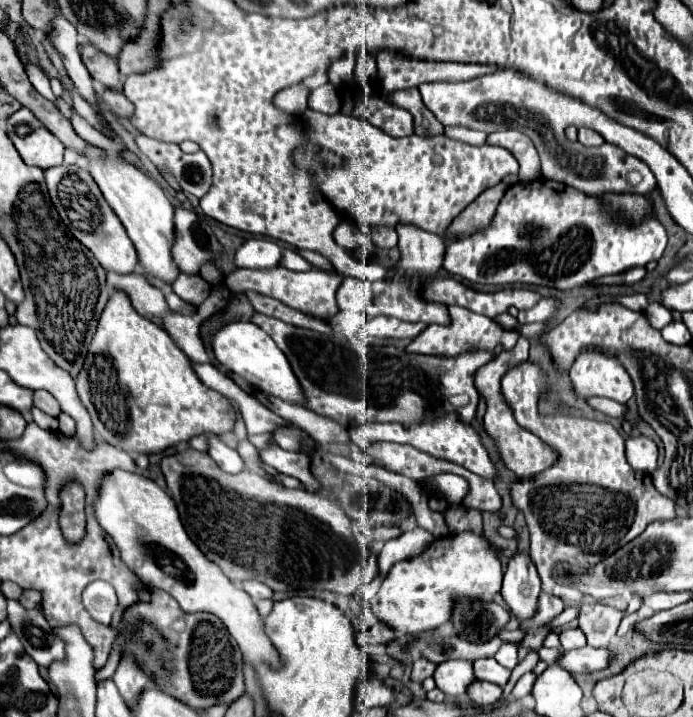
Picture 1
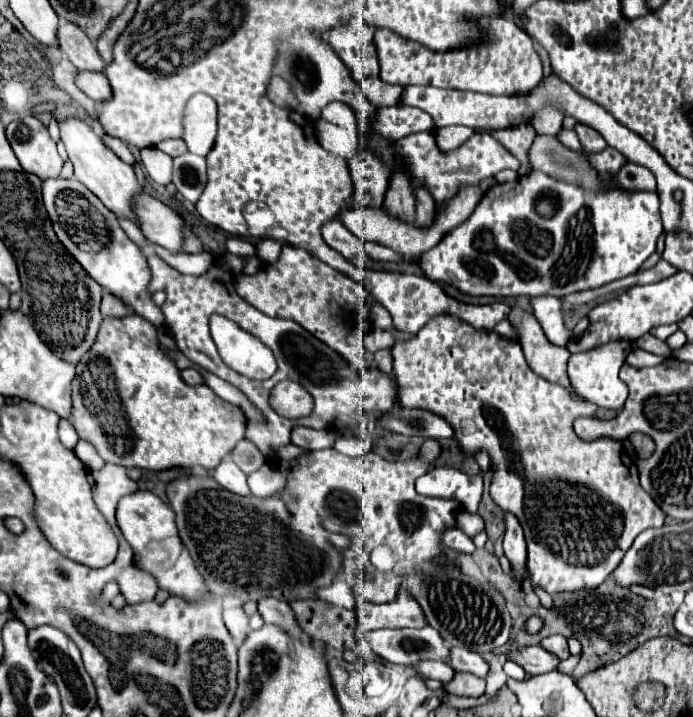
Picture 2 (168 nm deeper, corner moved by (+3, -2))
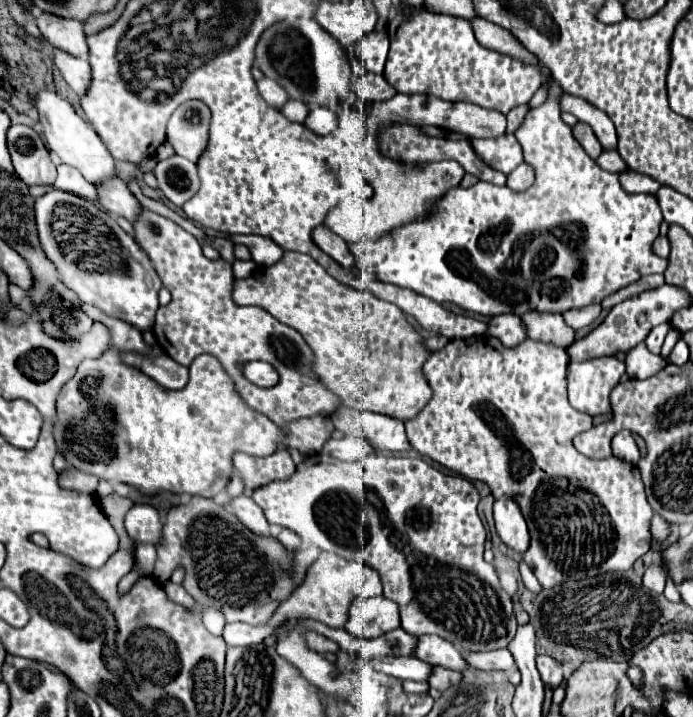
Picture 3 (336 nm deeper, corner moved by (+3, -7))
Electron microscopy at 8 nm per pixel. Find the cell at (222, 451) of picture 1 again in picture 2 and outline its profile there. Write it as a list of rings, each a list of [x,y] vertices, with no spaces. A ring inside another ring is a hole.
[[[226,456],[214,470],[212,470],[212,476],[216,478],[216,482],[230,490],[230,492],[236,492],[236,494],[242,494],[242,496],[248,496],[250,490],[248,490],[248,484],[246,484],[246,474],[232,462],[230,456]]]

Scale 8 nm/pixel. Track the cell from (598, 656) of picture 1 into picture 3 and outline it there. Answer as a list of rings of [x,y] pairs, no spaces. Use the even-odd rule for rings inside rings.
[[[494,649],[488,653],[464,653],[464,659],[470,667],[476,669],[504,669],[504,671],[514,671],[514,657],[510,655],[508,649]]]

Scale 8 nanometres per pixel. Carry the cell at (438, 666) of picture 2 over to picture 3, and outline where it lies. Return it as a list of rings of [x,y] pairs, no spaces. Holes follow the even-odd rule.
[[[382,657],[378,661],[370,661],[376,671],[392,675],[396,679],[412,679],[412,681],[426,681],[432,665],[416,659],[416,657]]]

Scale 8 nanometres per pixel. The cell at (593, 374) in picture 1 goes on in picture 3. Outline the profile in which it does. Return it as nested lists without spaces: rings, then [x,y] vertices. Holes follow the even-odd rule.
[[[596,357],[588,361],[570,361],[568,397],[570,403],[588,415],[610,413],[610,391],[624,373],[624,363],[616,357]]]

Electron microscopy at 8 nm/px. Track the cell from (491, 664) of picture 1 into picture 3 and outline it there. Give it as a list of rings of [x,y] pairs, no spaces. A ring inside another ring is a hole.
[[[420,635],[418,651],[414,651],[414,657],[430,665],[442,665],[454,671],[462,671],[464,667],[468,667],[462,653],[452,643],[448,643],[438,635]]]

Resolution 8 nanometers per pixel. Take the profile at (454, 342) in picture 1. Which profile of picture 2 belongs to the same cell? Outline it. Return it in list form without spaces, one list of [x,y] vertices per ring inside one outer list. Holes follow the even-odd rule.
[[[440,314],[438,318],[432,318],[424,330],[420,330],[414,338],[404,340],[404,342],[396,342],[392,348],[392,356],[394,356],[394,374],[398,376],[398,384],[400,384],[400,402],[402,406],[414,406],[414,408],[428,408],[436,414],[442,414],[454,428],[456,432],[456,440],[460,442],[460,446],[468,452],[474,454],[478,448],[488,450],[490,460],[494,462],[494,478],[492,478],[492,486],[490,486],[490,496],[494,498],[494,502],[504,510],[514,514],[524,528],[524,536],[526,536],[526,544],[528,544],[528,568],[530,568],[530,580],[532,586],[540,586],[544,588],[548,594],[556,594],[556,592],[576,592],[576,590],[584,590],[584,588],[596,588],[600,586],[608,574],[618,566],[618,562],[622,560],[622,556],[626,554],[626,550],[632,546],[634,538],[646,530],[646,528],[660,528],[664,526],[666,514],[658,508],[658,504],[650,498],[650,494],[646,494],[640,486],[638,480],[638,470],[636,464],[632,462],[630,454],[626,452],[624,444],[612,438],[598,438],[594,442],[584,442],[582,438],[578,438],[572,430],[572,422],[578,416],[592,416],[596,406],[590,402],[574,402],[566,390],[562,390],[562,386],[552,384],[548,380],[544,380],[542,376],[534,374],[526,360],[519,342],[514,340],[506,340],[498,334],[494,334],[492,330],[476,330],[474,326],[470,326],[468,322],[458,322],[458,318],[450,318],[448,314]]]

